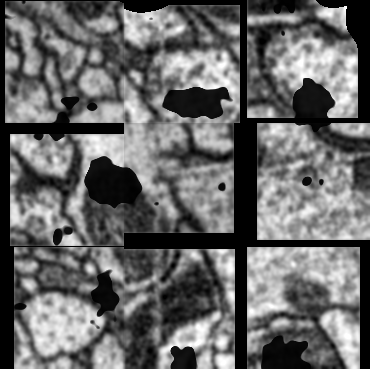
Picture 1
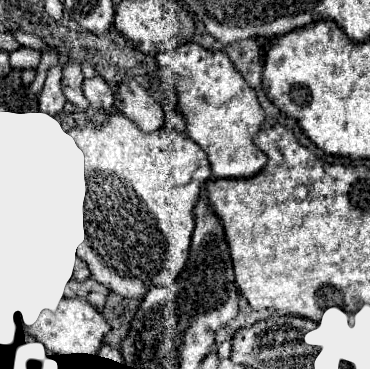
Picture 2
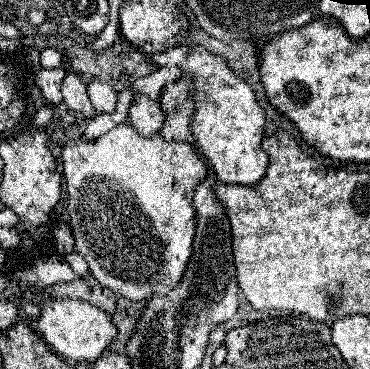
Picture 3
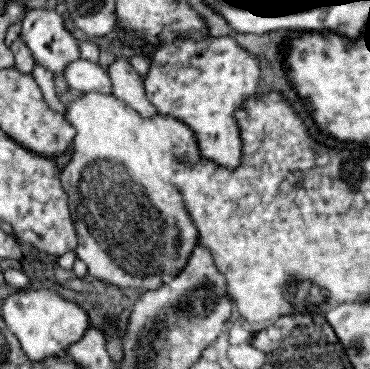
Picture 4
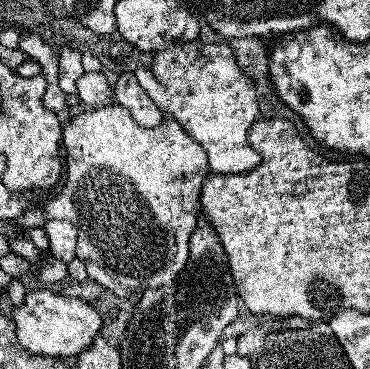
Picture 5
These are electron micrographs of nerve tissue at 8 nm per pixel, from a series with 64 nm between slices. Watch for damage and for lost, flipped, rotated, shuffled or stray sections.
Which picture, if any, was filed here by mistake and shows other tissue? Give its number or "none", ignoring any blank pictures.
none

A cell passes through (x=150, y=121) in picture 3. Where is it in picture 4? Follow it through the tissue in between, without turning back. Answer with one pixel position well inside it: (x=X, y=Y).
(x=130, y=88)

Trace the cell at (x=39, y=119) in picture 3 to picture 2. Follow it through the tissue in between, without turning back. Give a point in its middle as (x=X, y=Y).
(x=52, y=101)

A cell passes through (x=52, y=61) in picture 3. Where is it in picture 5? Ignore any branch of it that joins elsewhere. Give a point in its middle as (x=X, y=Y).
(x=29, y=135)

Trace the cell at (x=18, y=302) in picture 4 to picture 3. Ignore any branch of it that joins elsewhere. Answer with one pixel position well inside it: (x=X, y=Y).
(x=76, y=330)

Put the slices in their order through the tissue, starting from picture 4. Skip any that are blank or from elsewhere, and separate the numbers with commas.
4, 1, 5, 2, 3

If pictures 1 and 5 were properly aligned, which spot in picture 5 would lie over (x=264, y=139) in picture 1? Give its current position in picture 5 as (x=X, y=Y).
(x=254, y=145)

